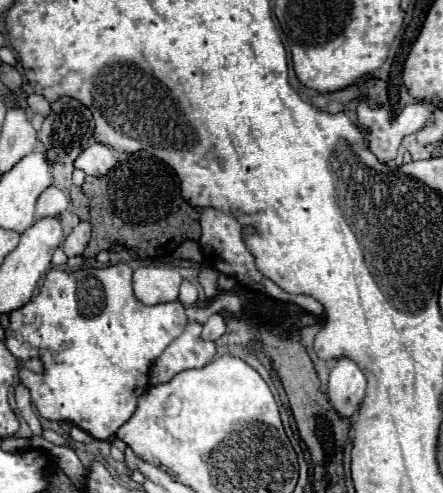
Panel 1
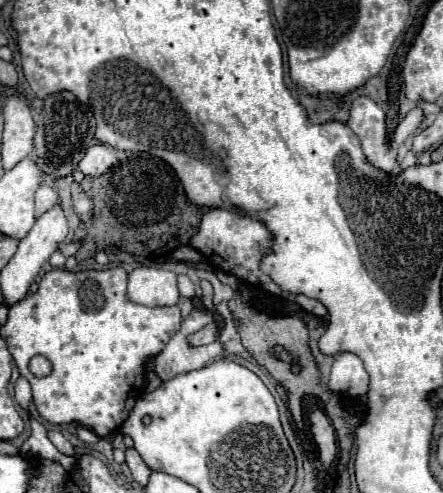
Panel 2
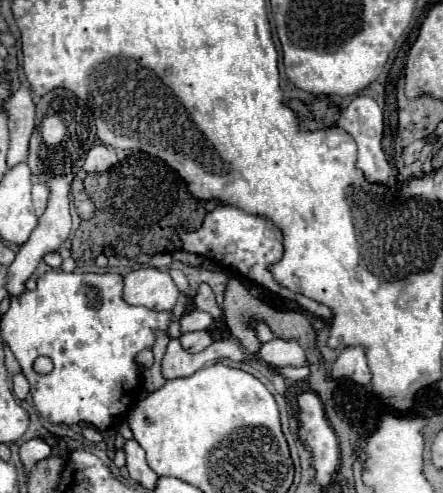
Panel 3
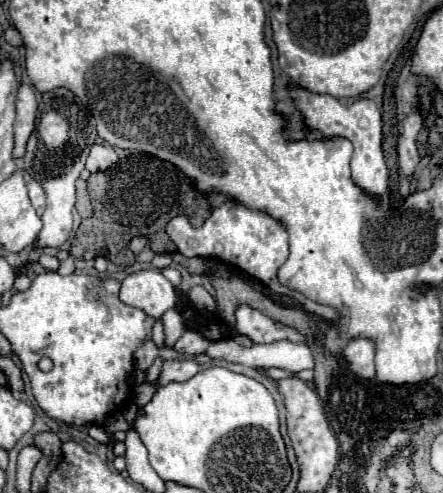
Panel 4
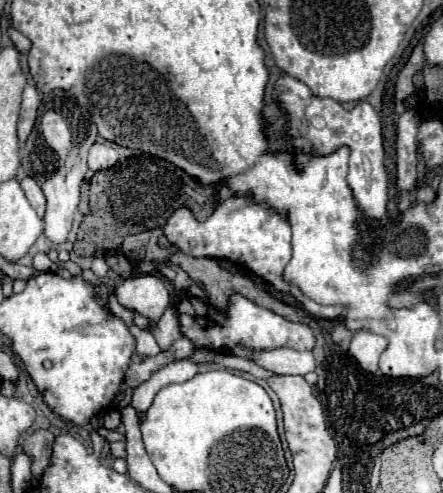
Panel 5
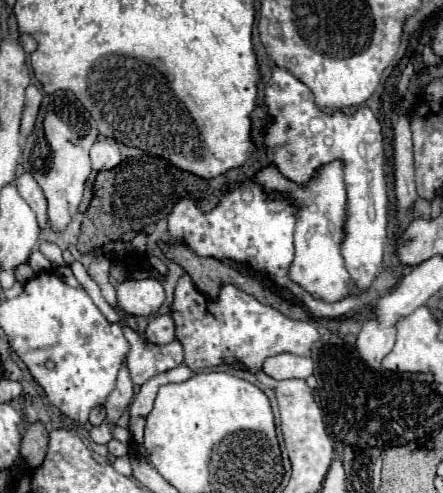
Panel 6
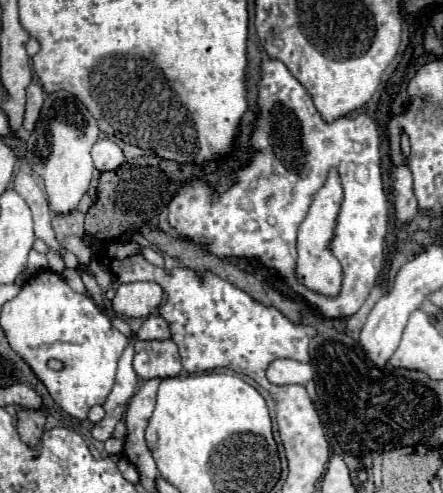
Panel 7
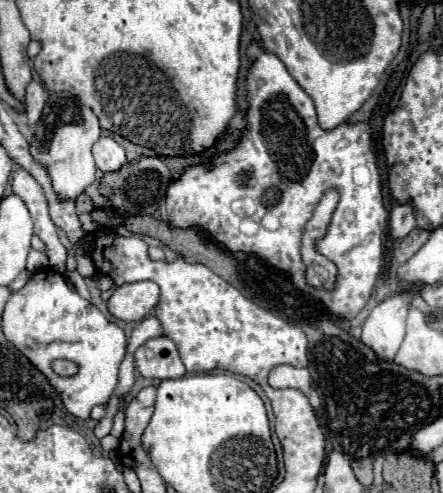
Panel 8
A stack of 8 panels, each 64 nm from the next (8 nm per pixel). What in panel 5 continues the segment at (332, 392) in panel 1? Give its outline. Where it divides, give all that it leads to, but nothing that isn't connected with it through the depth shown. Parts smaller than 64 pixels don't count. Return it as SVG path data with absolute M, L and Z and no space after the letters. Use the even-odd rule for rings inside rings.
M362 330L362 332L354 334L348 352L356 358L356 362L362 370L366 370L370 374L376 374L378 372L378 358L384 352L386 344L388 342L386 342L384 336Z

